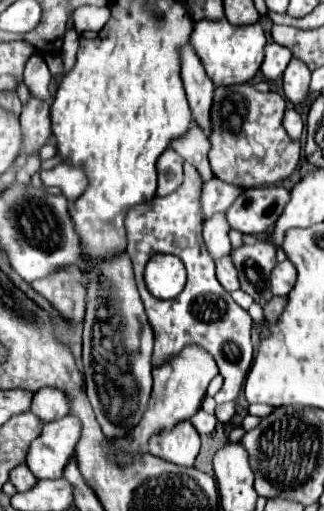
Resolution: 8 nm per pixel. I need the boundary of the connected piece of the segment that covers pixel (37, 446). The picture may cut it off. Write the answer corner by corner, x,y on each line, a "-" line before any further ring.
70,414
64,416
62,420
44,424
42,434
36,440
32,440
28,456
26,456
26,462
28,462
28,468
32,470
32,474
36,478
60,478
62,468
68,464
70,456
74,454
74,444
78,442
78,432
80,432
78,420
74,420
74,416
70,416

